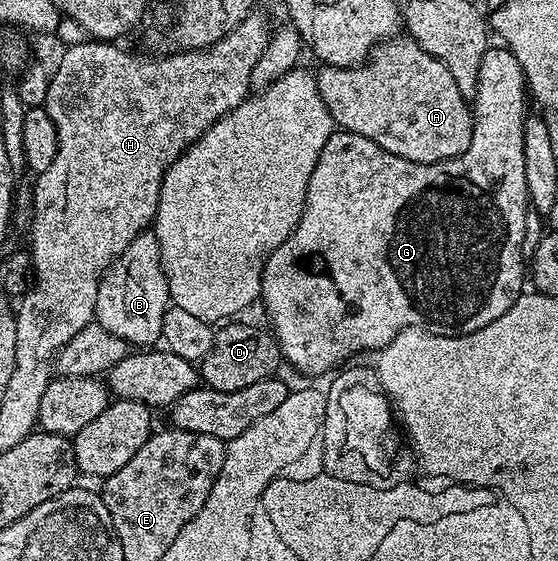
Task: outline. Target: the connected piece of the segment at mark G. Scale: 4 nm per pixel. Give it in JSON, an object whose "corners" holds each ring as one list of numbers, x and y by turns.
{"corners":[[507,46,488,47,487,53,481,60,481,70,477,80,477,94,473,101,473,123,475,129,471,135,469,146,460,156,456,156,453,160,442,160,436,164,414,164,405,158,397,158,397,154,389,154,389,150,385,150,381,146,377,146,377,142,373,142,369,138,361,138,361,134,353,134,336,130,329,138,329,142,325,142,325,150,321,150,321,158,317,158,317,166,313,170,313,174,309,180,307,187,307,201,303,207,301,218,297,222,297,226,293,230,293,234,289,234,289,238,285,238,285,242,281,242,281,246,277,246,277,250,273,250,271,255,267,257,263,264,263,290,261,293,261,305,267,311,267,316,271,319,269,325,270,331,279,342,279,355,284,361,287,360,299,372,304,372,307,376,319,376,322,372,327,372,330,368,338,369,350,356,358,354,362,348,380,348,386,349,389,342,393,342,393,338,397,338,397,334,406,328,424,328,427,332,436,332,438,336,464,336,470,332,481,330,481,326,489,326,489,322,493,322,497,318,501,318,501,314,505,314,505,310,509,310,509,306,513,306,513,302,524,291,523,280,525,284,525,259,522,254,522,239,525,233,525,216,529,211,529,201,527,199,527,187,525,186,525,142,523,141,523,121,525,119,525,111,523,112,523,103,529,100,529,92,527,81,523,75,523,67,521,62,517,62,517,58]]}

